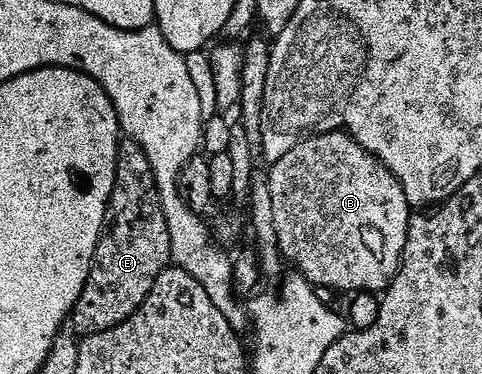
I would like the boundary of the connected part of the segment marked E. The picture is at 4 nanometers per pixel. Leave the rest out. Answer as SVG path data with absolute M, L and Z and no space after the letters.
M122 141L121 151L117 154L117 183L113 189L113 198L109 202L107 229L102 233L101 243L97 246L93 271L90 272L87 284L79 296L77 307L73 309L71 326L78 330L78 335L88 336L102 334L123 324L145 303L151 288L155 288L159 276L169 269L172 260L171 232L167 230L164 210L157 198L157 184L153 179L151 164L136 142Z

